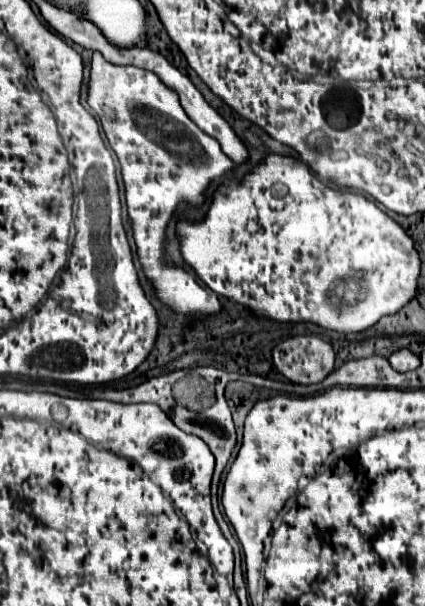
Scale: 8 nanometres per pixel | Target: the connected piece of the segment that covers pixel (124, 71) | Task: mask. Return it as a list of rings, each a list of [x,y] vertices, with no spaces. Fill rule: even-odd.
[[[93,52],[87,102],[93,112],[99,114],[109,146],[121,162],[137,254],[159,300],[187,318],[219,312],[219,298],[213,292],[199,290],[199,284],[185,270],[167,268],[163,264],[163,238],[167,222],[179,202],[199,204],[209,182],[221,178],[233,168],[233,162],[221,152],[211,136],[189,120],[177,94],[159,82],[153,72],[133,66],[117,66],[107,62],[101,52]]]

